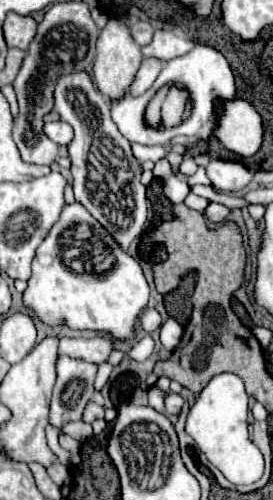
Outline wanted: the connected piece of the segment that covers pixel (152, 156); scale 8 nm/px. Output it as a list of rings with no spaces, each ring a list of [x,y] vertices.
[[[133,144],[133,156],[135,156],[139,162],[145,162],[145,160],[157,162],[157,160],[161,160],[165,154],[167,154],[167,150],[165,150],[163,146],[139,146],[139,144]]]

